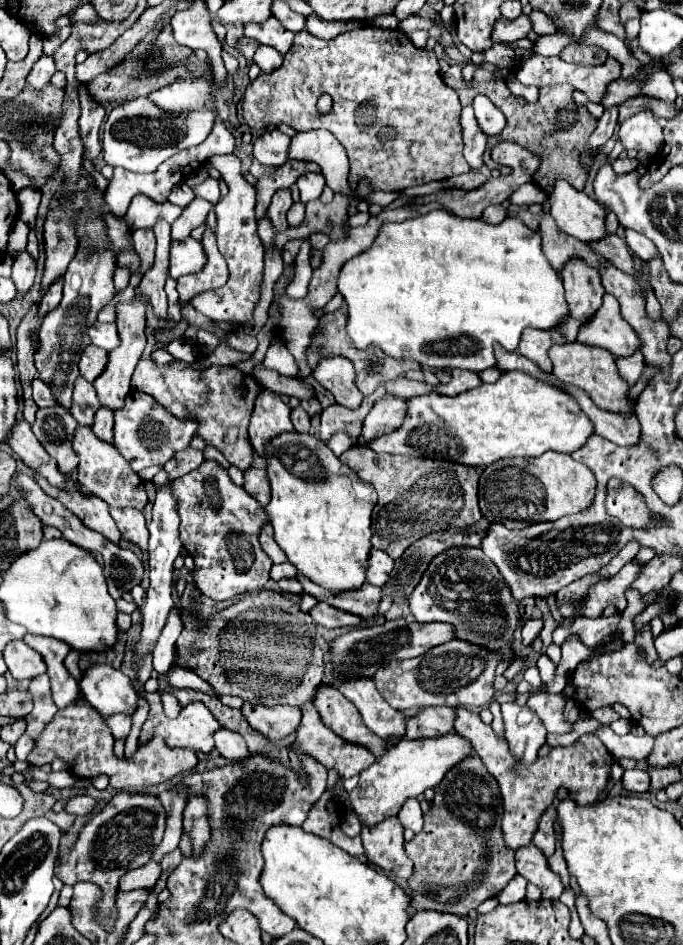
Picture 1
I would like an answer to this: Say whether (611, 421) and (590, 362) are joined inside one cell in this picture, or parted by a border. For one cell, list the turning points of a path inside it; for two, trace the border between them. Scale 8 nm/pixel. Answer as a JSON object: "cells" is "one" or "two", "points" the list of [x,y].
{"cells":"two","points":[[569,388],[577,387],[580,388],[580,391],[585,391],[591,397],[591,400],[603,410],[628,413],[632,409]]}

